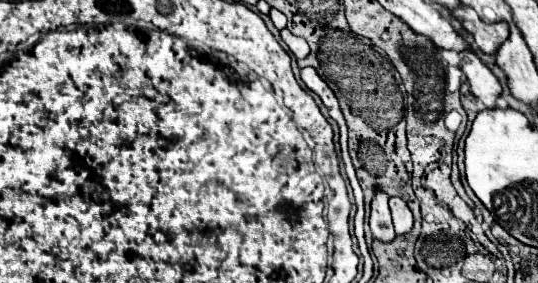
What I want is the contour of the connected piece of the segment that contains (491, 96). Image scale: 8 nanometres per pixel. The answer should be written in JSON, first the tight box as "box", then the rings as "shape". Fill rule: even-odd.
{"box":[461,52,501,108],"shape":[[[463,52],[461,68],[469,80],[473,96],[481,100],[487,108],[497,108],[497,98],[501,96],[501,84],[495,78],[495,74],[473,52]]]}

